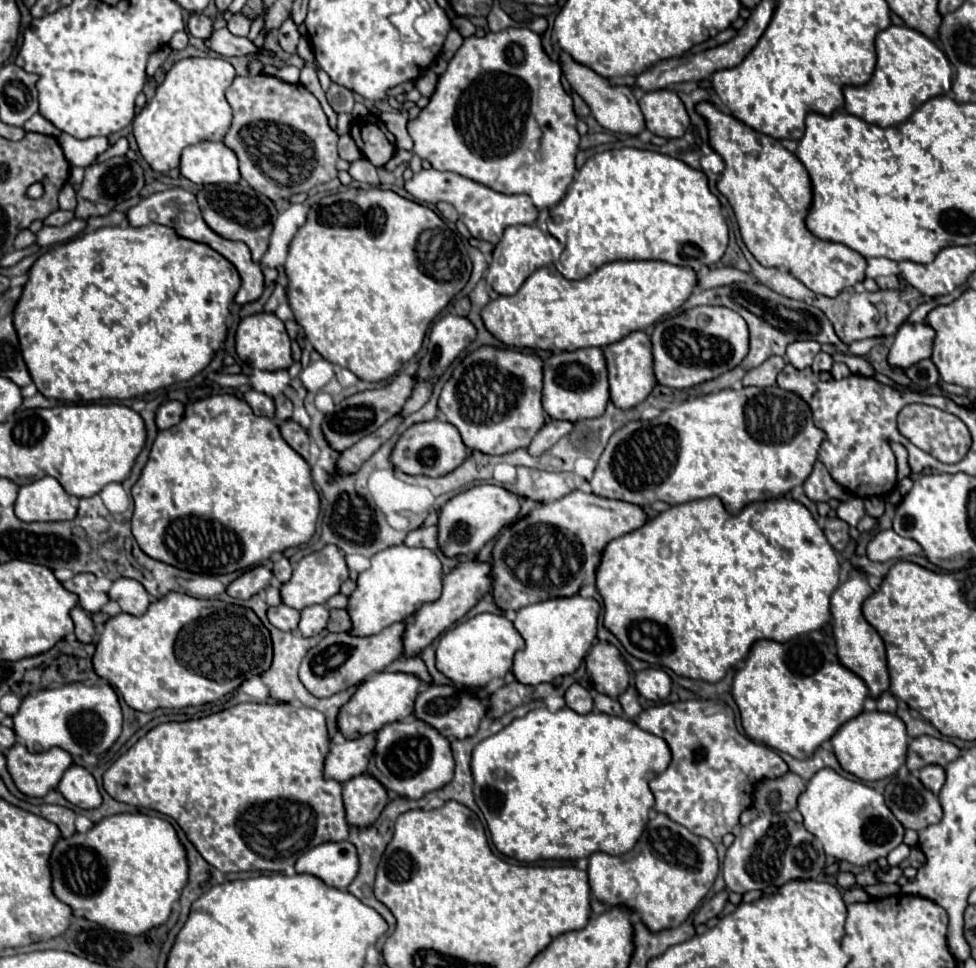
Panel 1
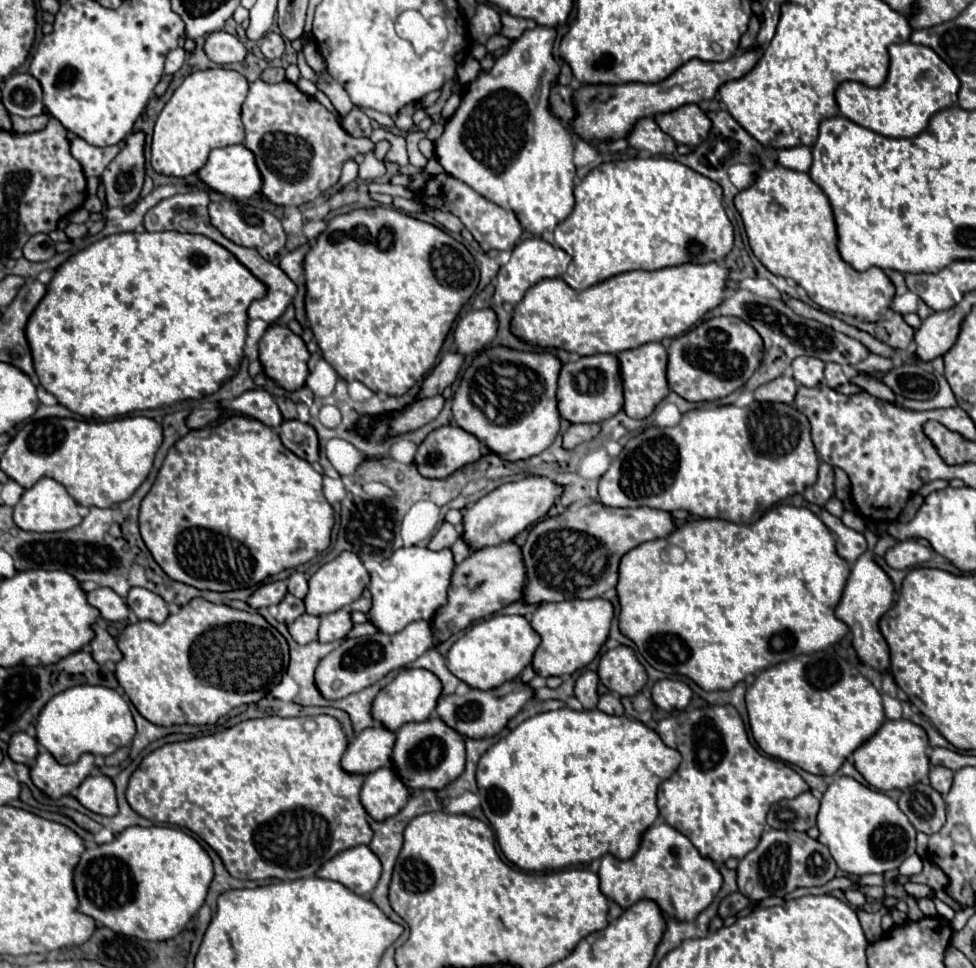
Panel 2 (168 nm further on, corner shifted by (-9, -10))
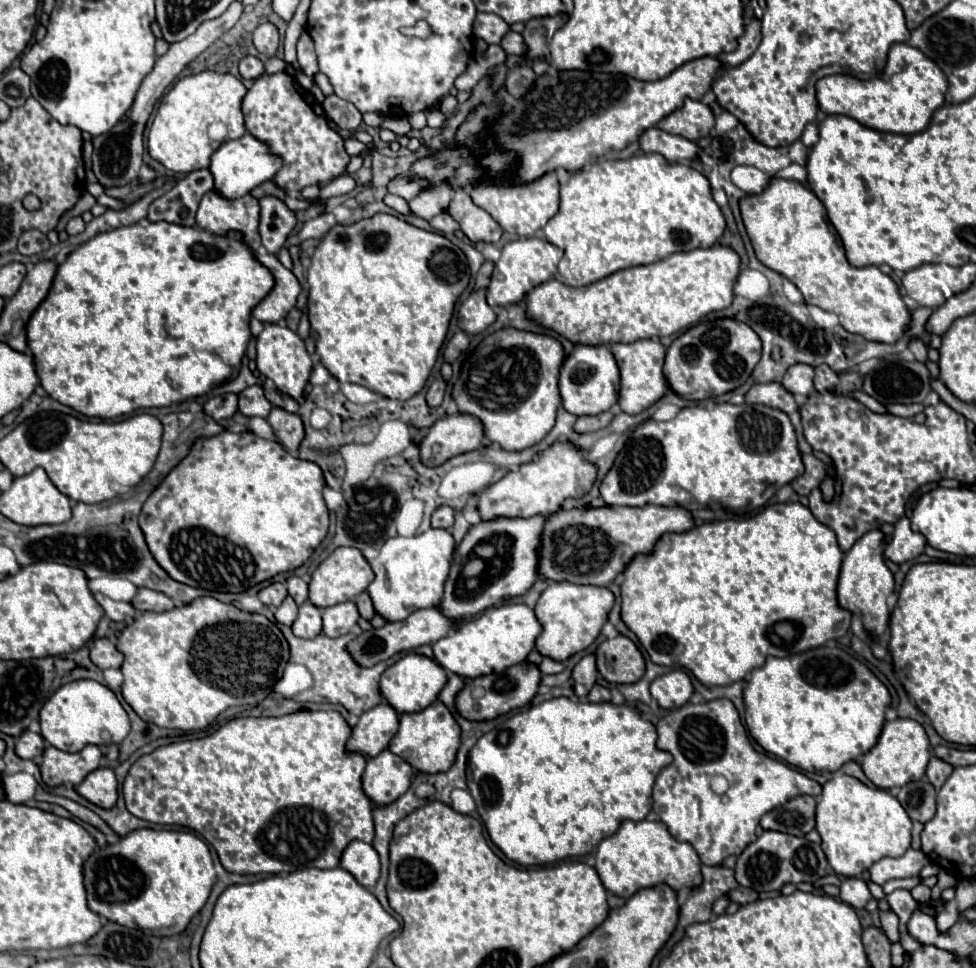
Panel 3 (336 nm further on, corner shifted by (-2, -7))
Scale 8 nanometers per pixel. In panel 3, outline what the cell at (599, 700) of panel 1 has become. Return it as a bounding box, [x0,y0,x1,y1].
[587,684,611,702]

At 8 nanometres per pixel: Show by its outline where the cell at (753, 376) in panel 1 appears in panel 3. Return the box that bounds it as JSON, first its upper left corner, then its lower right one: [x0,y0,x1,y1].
[745,382,799,414]

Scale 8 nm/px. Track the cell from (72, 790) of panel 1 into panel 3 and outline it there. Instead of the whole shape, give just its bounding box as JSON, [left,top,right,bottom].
[77,768,117,808]

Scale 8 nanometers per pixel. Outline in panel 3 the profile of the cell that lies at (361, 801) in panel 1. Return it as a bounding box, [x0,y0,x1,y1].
[363,750,413,804]

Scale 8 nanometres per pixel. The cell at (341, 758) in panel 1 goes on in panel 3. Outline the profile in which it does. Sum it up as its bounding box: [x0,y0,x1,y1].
[347,704,399,758]

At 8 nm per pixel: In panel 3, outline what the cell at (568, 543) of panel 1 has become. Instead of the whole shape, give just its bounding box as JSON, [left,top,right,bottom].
[539,506,695,586]

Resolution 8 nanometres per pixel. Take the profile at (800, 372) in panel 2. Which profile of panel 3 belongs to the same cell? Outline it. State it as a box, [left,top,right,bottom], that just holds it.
[783,364,813,396]

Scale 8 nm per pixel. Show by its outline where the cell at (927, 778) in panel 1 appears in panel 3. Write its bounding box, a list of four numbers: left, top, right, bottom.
[927,756,953,790]

